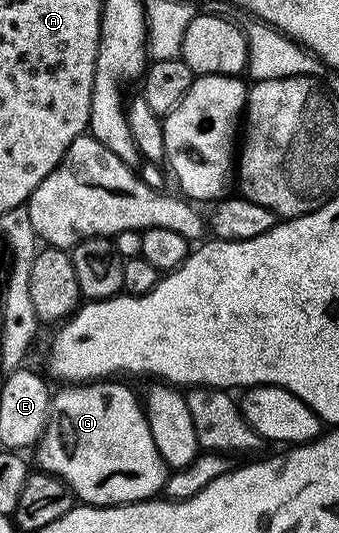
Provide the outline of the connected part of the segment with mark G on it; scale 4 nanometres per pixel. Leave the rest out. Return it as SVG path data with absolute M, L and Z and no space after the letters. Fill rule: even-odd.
M104 381L87 385L82 389L63 389L53 399L53 422L48 426L41 446L38 448L39 463L44 472L58 475L71 486L76 500L88 507L130 507L133 503L154 500L167 483L169 468L150 432L147 413L138 399L119 381Z

